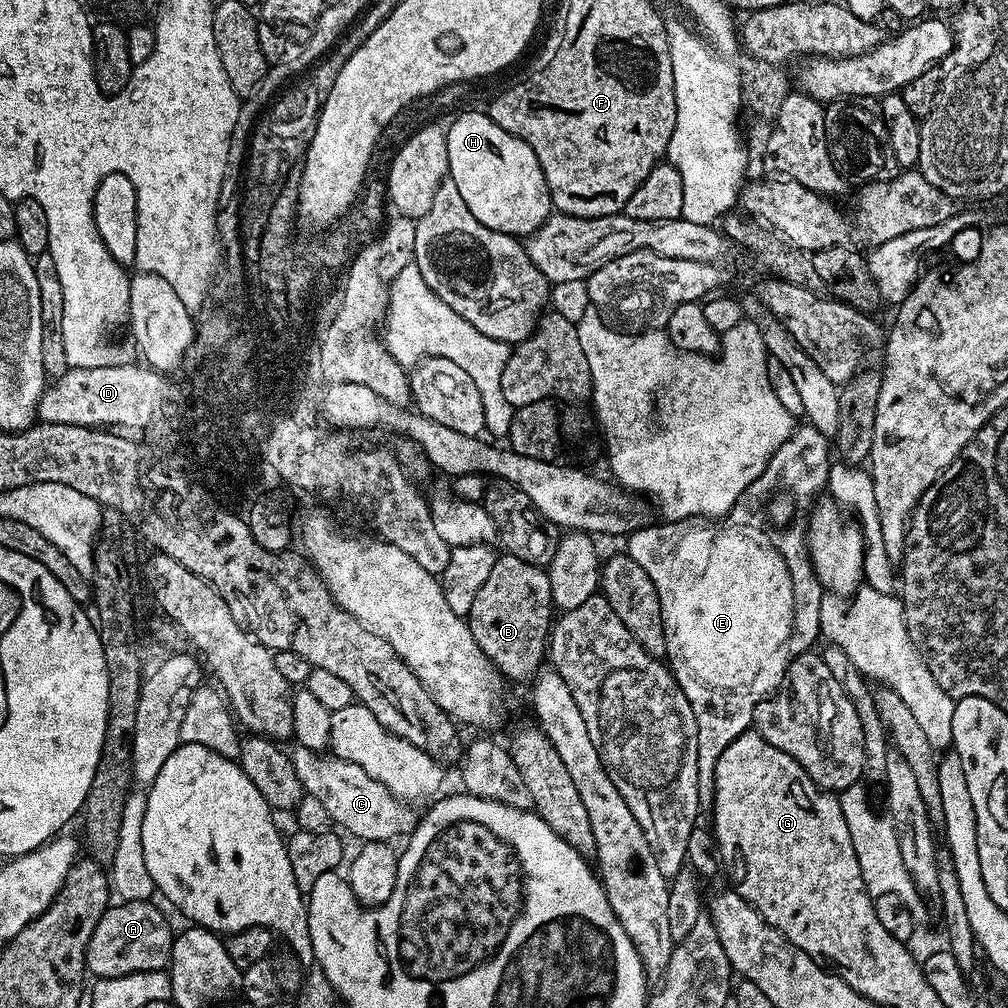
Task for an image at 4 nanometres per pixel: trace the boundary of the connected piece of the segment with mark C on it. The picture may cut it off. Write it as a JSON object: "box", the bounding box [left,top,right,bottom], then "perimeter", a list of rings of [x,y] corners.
{"box":[290,746,418,842],"perimeter":[[[299,746],[293,749],[290,757],[294,774],[298,774],[298,782],[302,782],[307,795],[318,798],[318,802],[326,806],[328,819],[333,825],[337,824],[337,829],[345,828],[350,835],[357,836],[357,841],[360,842],[392,842],[395,841],[395,836],[403,837],[416,827],[418,812],[412,809],[415,807],[397,800],[390,794],[390,790],[386,790],[386,786],[370,778],[362,766],[342,760],[335,754],[321,754]]]}

